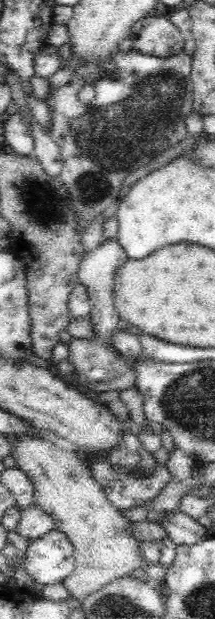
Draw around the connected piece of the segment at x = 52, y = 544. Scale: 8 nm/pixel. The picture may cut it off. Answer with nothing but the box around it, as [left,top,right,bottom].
[22,530,75,584]

